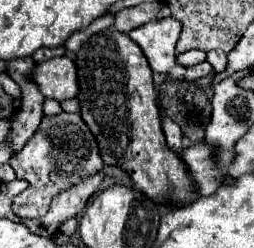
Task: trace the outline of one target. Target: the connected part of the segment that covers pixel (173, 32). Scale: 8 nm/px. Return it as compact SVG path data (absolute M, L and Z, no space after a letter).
M164 18L156 22L148 22L146 26L130 30L130 38L138 42L144 56L150 62L154 74L168 76L170 70L176 66L174 46L180 36L180 22L176 18Z

